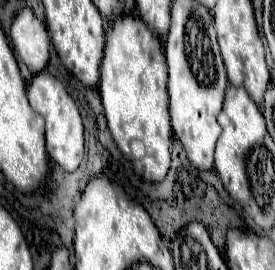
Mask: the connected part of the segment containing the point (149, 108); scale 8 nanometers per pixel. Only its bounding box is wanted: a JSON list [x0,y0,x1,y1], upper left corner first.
[99,17,171,181]

